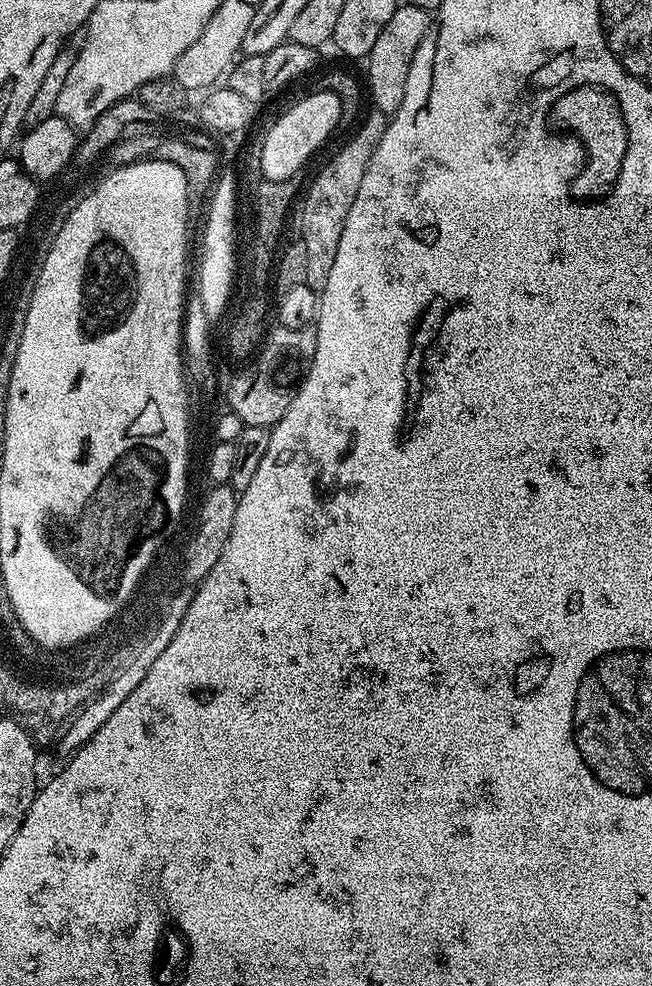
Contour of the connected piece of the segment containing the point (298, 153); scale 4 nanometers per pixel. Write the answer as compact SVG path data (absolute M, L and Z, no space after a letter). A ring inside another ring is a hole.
M317 91L302 97L269 126L258 153L260 169L266 179L291 181L303 169L300 167L327 142L328 135L337 131L340 123L339 99L331 91Z

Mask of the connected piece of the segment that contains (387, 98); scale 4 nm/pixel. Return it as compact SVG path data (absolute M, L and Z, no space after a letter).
M407 2L401 3L394 10L390 22L378 34L374 41L374 50L366 58L368 64L368 84L366 92L372 95L371 107L377 112L393 113L402 106L402 94L406 94L406 74L410 74L410 66L414 62L414 54L418 54L418 46L430 27L430 12L427 8L410 6Z

